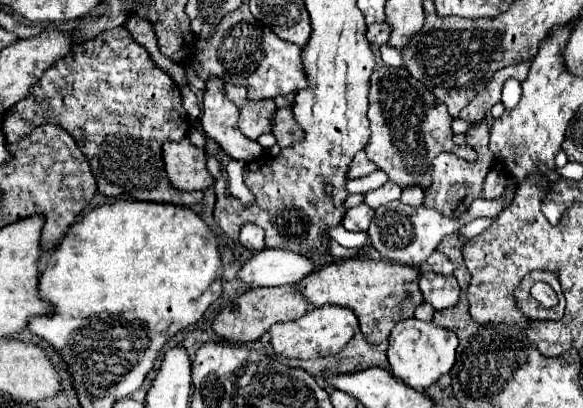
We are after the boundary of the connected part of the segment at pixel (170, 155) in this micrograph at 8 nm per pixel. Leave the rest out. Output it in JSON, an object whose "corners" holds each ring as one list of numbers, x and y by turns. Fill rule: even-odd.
{"corners":[[188,138,164,144,164,164,172,186,178,190,206,190,214,184,206,170,204,150,192,146]]}

